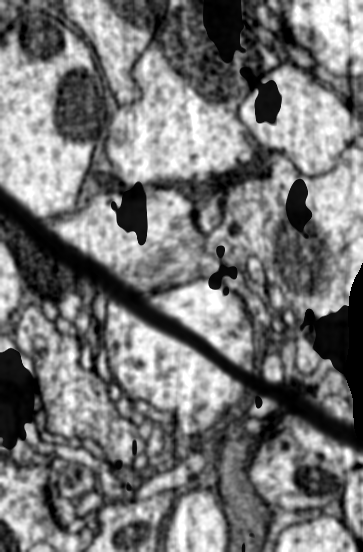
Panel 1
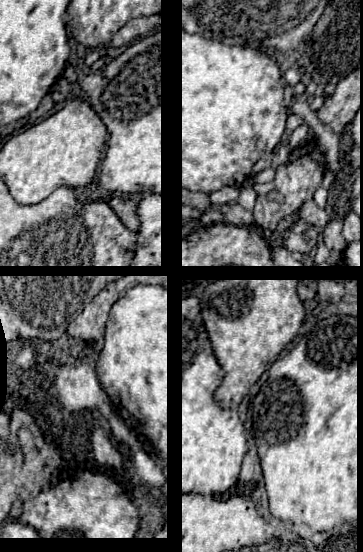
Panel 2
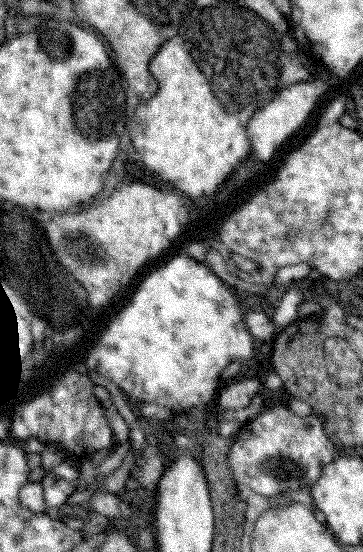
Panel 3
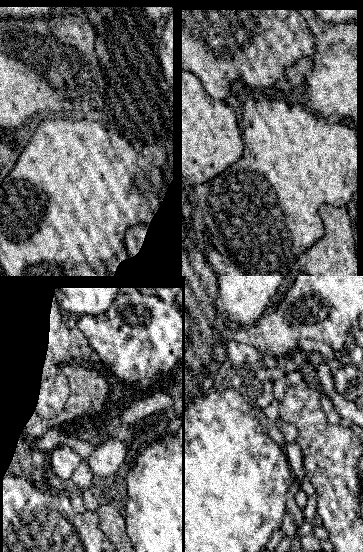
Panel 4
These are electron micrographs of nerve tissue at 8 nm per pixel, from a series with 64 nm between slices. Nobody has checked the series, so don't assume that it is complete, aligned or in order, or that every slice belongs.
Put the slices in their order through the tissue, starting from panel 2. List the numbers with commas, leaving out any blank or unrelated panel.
2, 4, 1, 3

